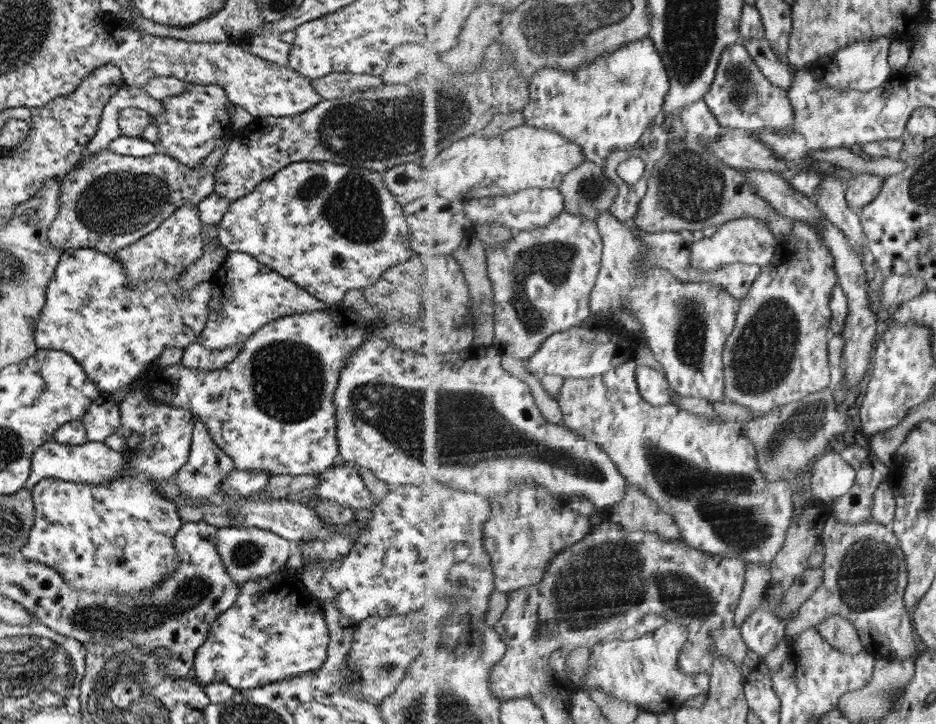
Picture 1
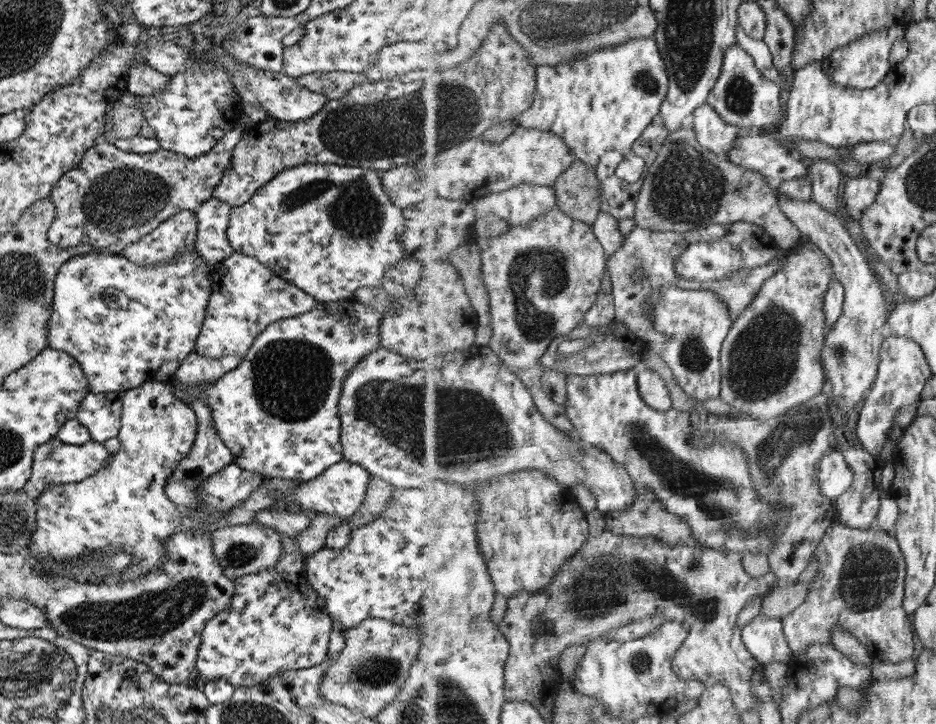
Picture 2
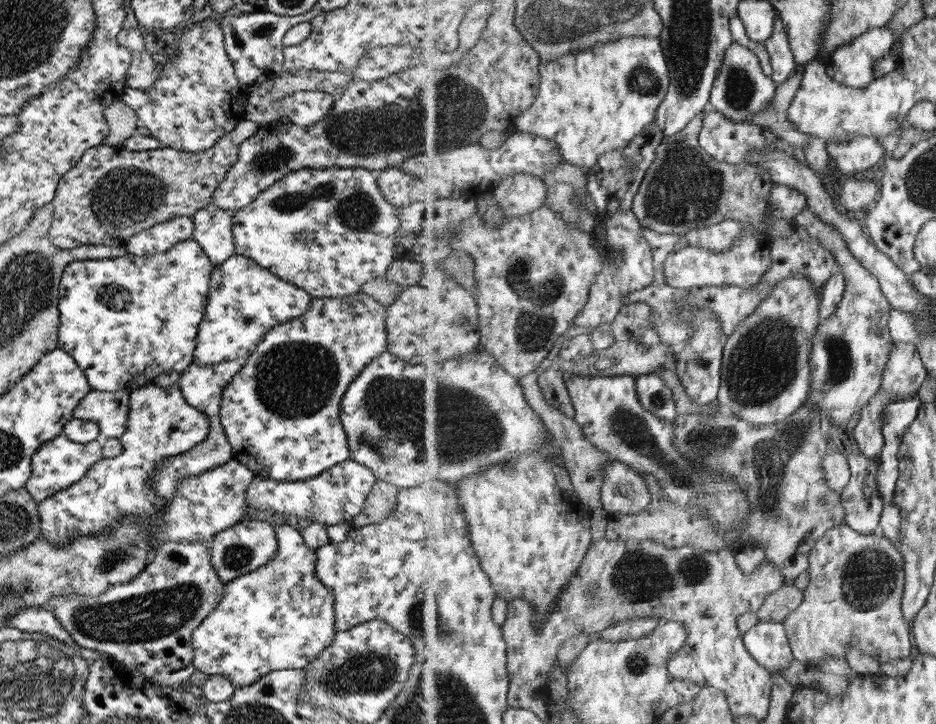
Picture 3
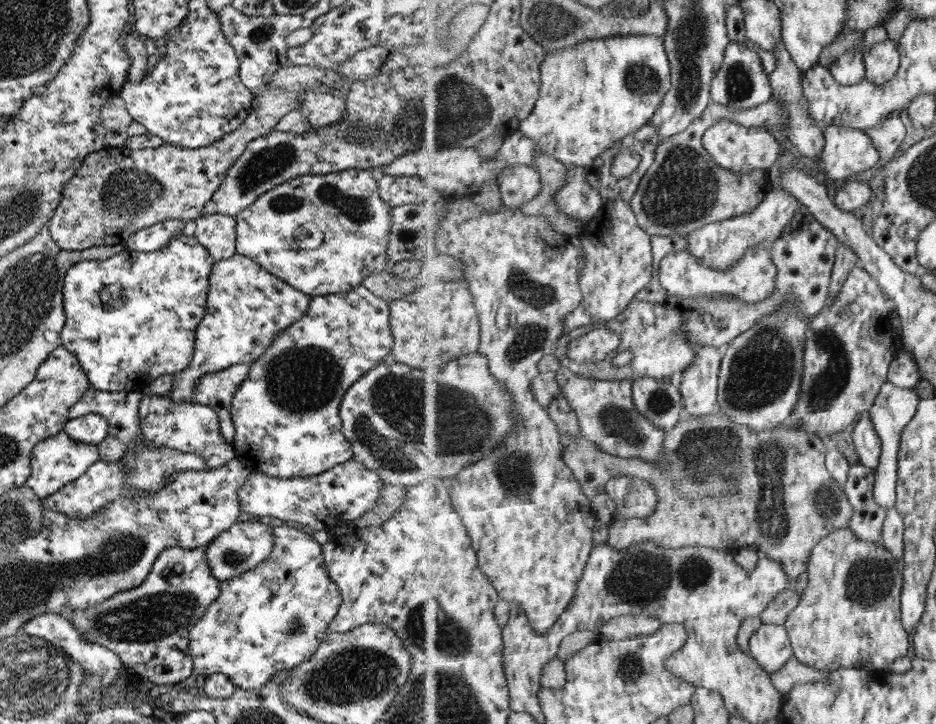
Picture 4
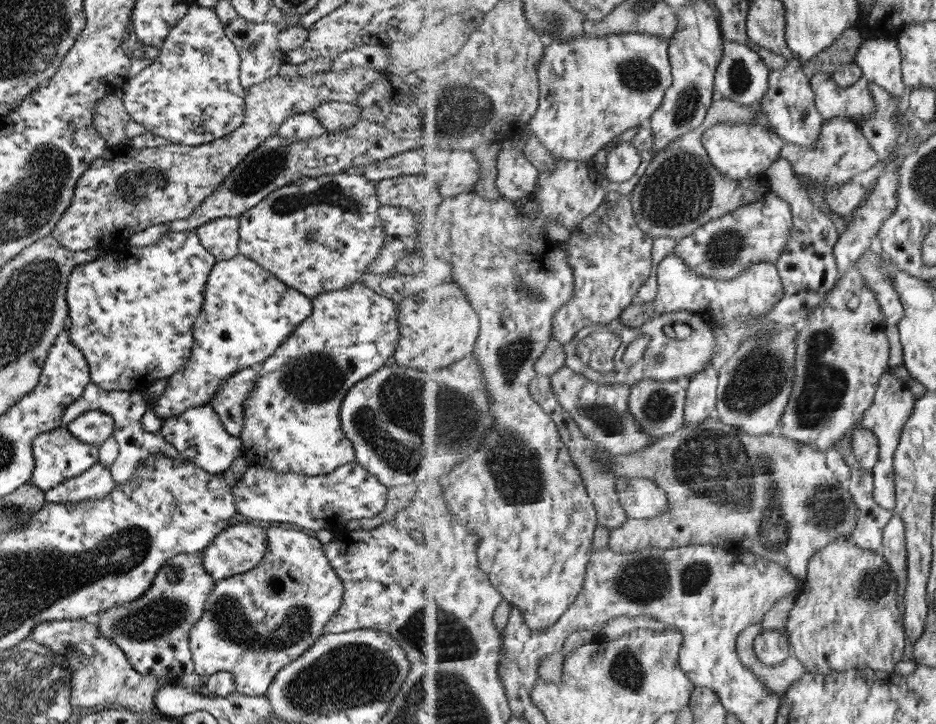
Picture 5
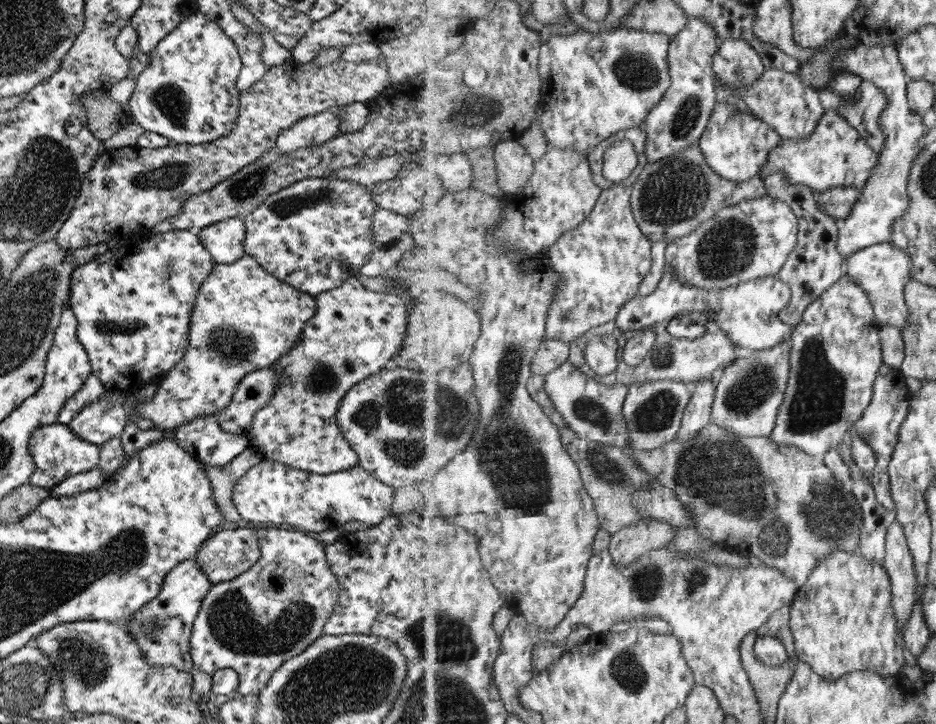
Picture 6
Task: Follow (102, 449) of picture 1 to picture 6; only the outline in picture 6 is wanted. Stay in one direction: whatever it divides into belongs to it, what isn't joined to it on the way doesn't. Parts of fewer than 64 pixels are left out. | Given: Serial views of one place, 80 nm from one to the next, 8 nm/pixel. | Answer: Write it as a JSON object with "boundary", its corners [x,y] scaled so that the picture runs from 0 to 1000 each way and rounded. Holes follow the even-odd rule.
{"boundary":[[[61,584],[37,591],[31,602],[29,622],[36,644],[35,655],[29,667],[50,677],[63,669],[68,660],[90,653],[105,641],[105,616],[81,605],[72,587]]]}

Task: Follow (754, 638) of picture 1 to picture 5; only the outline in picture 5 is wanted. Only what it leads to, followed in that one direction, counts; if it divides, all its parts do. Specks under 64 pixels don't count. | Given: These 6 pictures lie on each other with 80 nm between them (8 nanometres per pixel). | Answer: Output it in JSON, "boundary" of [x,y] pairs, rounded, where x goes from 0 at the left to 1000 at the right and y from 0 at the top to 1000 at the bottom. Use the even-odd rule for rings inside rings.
{"boundary":[[[815,869],[807,883],[806,896],[809,909],[819,920],[830,920],[846,903],[842,874],[830,869]]]}

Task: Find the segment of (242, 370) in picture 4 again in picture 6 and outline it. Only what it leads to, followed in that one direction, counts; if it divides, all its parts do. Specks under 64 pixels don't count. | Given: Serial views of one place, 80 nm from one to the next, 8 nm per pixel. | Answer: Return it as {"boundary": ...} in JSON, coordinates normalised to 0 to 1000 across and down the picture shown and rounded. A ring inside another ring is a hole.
{"boundary":[[[288,508],[265,514],[251,532],[243,561],[229,573],[236,594],[264,602],[274,566],[286,559],[287,548],[297,533],[297,514]]]}

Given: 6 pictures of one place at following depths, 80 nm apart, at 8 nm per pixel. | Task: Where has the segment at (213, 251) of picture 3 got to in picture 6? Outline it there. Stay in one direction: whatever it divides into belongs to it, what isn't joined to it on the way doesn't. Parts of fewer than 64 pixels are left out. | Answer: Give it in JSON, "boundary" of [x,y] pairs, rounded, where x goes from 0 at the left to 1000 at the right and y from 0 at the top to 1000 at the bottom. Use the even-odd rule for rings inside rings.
{"boundary":[[[257,300],[241,301],[209,319],[228,365],[246,366],[261,352],[262,314]]]}

